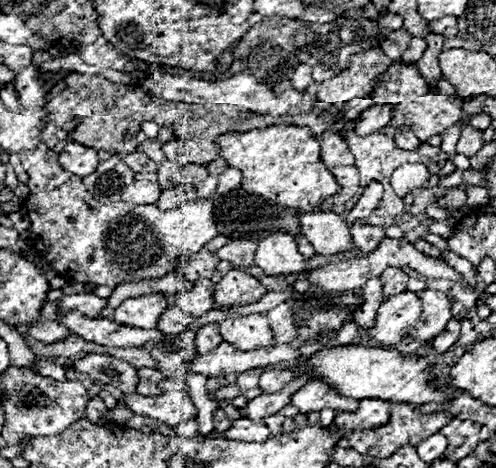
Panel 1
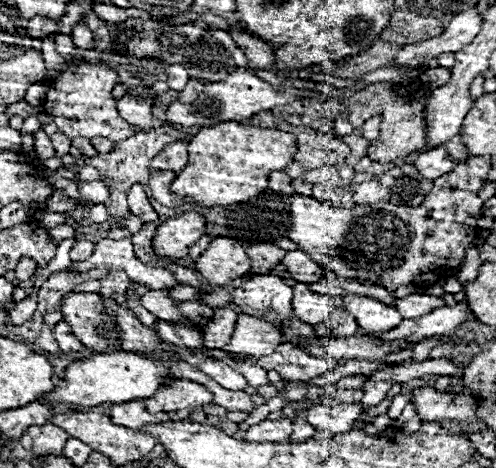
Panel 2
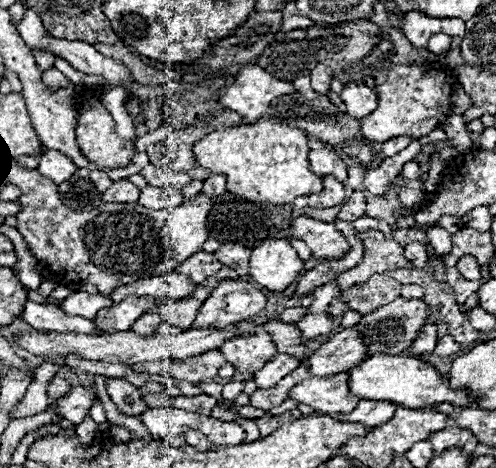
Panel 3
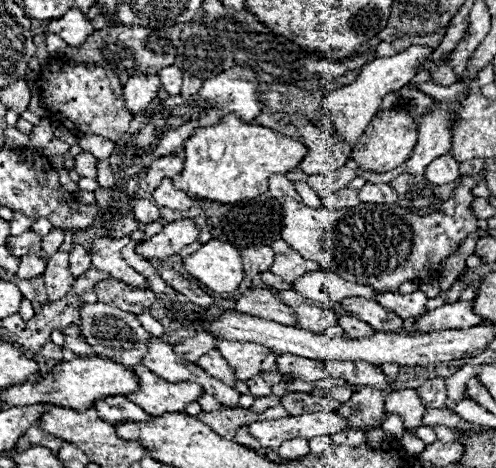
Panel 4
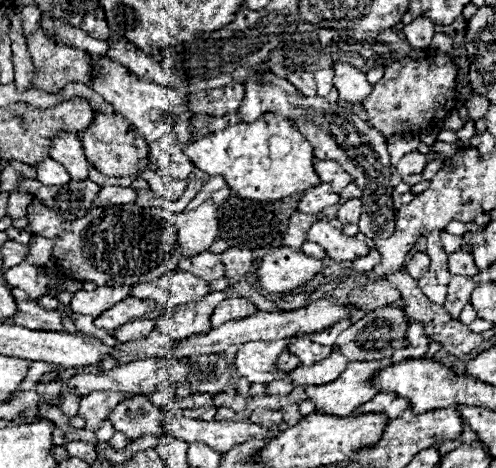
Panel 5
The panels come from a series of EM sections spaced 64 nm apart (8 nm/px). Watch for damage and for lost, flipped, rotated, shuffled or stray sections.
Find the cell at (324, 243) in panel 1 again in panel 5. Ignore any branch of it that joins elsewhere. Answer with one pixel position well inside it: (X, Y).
(339, 247)

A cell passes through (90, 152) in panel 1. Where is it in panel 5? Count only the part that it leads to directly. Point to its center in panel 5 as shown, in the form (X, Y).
(52, 174)

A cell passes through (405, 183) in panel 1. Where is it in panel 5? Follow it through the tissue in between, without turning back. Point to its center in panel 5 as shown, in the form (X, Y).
(413, 163)

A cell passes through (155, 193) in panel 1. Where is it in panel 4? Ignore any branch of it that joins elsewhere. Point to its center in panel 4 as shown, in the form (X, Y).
(381, 194)

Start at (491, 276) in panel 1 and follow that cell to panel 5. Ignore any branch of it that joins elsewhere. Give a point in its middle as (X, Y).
(461, 264)

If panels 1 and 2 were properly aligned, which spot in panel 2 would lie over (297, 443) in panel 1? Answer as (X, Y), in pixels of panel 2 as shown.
(212, 444)

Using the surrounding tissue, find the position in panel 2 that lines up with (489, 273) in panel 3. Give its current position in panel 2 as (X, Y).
(6, 273)

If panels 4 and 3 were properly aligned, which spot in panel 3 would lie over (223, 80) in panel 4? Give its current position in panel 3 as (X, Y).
(272, 80)

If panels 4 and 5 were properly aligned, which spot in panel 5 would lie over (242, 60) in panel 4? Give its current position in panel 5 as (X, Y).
(253, 60)

